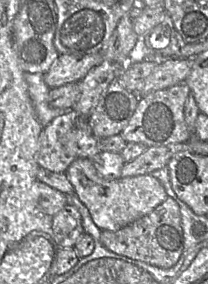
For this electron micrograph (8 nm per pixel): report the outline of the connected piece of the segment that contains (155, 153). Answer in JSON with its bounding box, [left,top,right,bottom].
[121,142,189,177]

